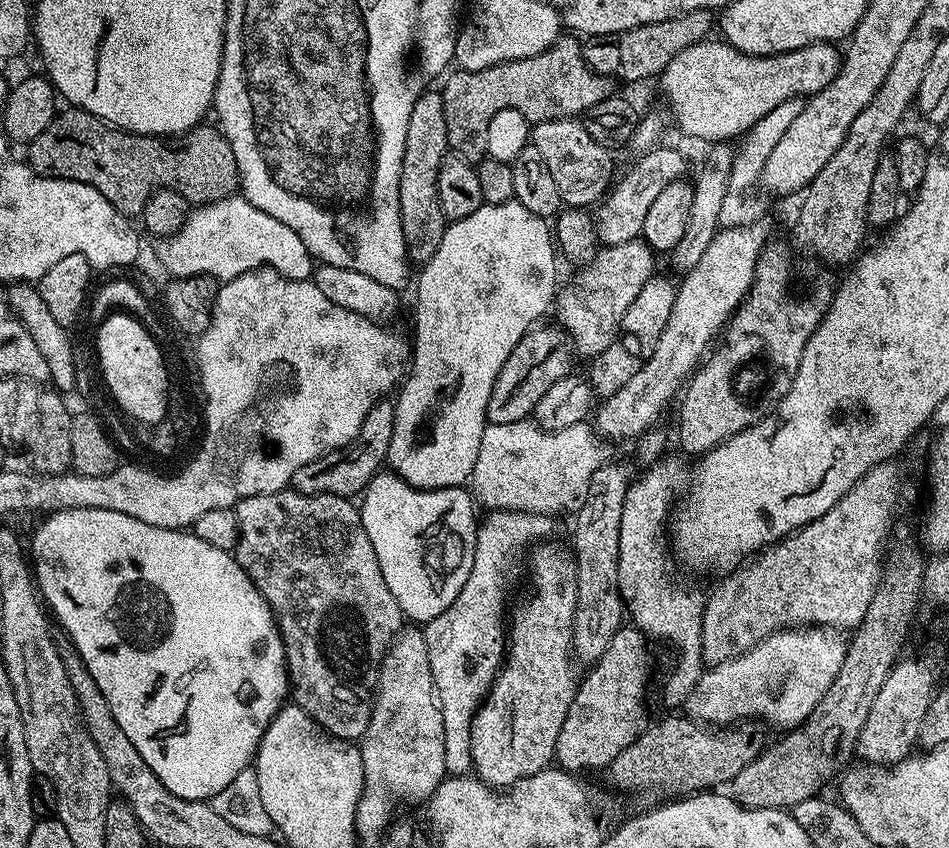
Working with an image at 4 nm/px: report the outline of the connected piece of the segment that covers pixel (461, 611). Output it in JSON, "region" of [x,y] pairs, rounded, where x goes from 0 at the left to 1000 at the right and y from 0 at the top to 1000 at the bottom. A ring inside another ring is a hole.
{"region":[[[515,603],[514,610],[505,614],[502,625],[502,647],[499,649],[499,667],[495,667],[495,682],[491,682],[491,691],[483,700],[476,713],[470,718],[470,729],[466,733],[458,733],[462,738],[449,738],[447,752],[449,762],[452,764],[453,790],[456,792],[456,804],[459,810],[459,827],[465,833],[466,850],[469,853],[469,903],[476,913],[489,913],[497,906],[497,886],[495,884],[495,861],[497,860],[497,848],[502,846],[502,840],[510,828],[510,822],[518,813],[518,807],[523,802],[523,795],[527,790],[528,782],[533,768],[532,756],[529,754],[529,726],[531,719],[531,678],[535,675],[535,660],[546,647],[550,647],[553,639],[569,639],[582,627],[583,610],[565,607],[563,605],[542,604],[542,603]],[[487,729],[487,755],[481,750],[481,733]],[[476,762],[487,764],[487,778],[485,771],[478,767],[474,769]],[[518,767],[518,778],[514,778],[514,788],[504,788],[504,797],[499,795],[499,785],[493,785],[495,781],[502,781],[504,776],[512,776]]]}

